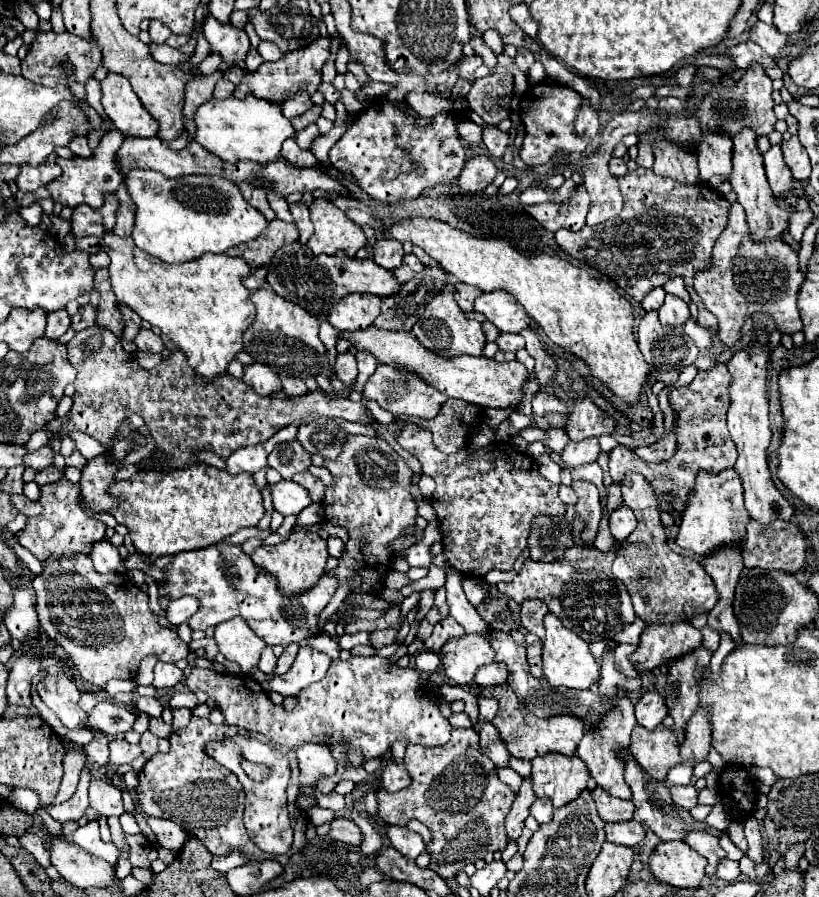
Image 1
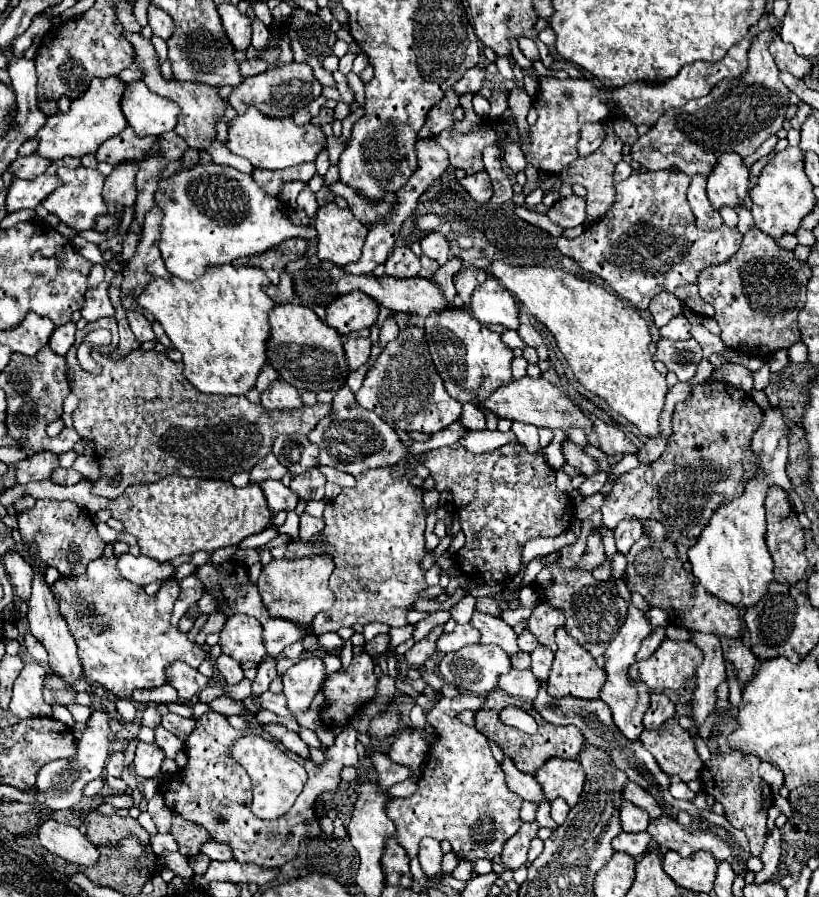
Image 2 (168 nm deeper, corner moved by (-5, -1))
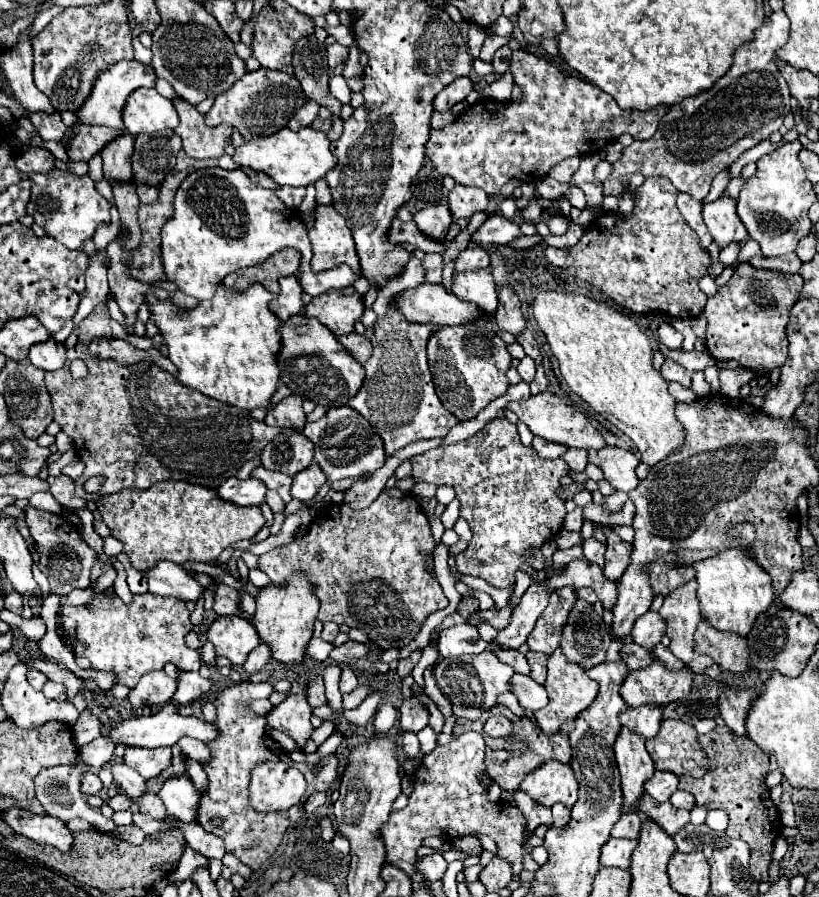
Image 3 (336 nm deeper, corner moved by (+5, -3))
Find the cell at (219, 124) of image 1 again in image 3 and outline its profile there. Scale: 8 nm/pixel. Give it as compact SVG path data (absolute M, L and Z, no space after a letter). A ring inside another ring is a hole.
M285 127L267 137L243 139L243 143L235 149L233 161L241 167L255 169L257 173L267 173L279 185L293 187L305 187L309 183L315 183L319 177L325 177L329 169L335 167L335 155L329 151L327 135L311 127L301 127L299 131L291 131L289 127Z

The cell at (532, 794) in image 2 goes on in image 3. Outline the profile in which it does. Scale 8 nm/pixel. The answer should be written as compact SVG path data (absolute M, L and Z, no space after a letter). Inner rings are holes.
M521 789L519 791L513 791L511 793L513 795L513 801L515 801L515 805L523 811L523 815L525 815L525 819L527 819L527 827L529 827L529 831L533 831L535 827L539 827L539 825L551 825L553 823L553 819L551 819L551 809L549 807L543 807L543 805L539 805L537 801L531 801L531 797L527 795L527 793L523 793Z

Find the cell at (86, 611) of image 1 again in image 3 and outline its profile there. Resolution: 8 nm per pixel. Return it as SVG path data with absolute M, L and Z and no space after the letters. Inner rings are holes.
M97 593L95 601L91 605L63 605L61 613L57 615L57 635L61 637L63 645L75 655L75 657L87 657L91 661L91 669L105 671L117 677L117 683L135 687L139 677L153 669L163 669L165 663L173 663L181 671L199 671L201 667L201 653L197 649L187 647L185 635L193 629L189 621L189 611L185 607L185 601L175 597L155 597L151 593L133 595L133 601L127 605L117 595L109 597L107 593Z

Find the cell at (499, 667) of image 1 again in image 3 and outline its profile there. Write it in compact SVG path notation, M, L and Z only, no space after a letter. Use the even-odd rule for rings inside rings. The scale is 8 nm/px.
M515 673L511 677L511 693L519 699L519 705L527 711L533 713L537 709L541 709L543 705L547 705L547 691L543 685L531 681L529 675L521 675Z

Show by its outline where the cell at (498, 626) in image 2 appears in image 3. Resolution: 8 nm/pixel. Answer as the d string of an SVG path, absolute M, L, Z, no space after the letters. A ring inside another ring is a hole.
M495 641L489 643L489 649L491 649L491 651L493 651L493 653L503 661L503 663L511 665L517 673L523 673L523 675L529 673L527 659L525 659L525 655L523 655L519 649L509 649L509 647L503 647L503 645L495 643Z

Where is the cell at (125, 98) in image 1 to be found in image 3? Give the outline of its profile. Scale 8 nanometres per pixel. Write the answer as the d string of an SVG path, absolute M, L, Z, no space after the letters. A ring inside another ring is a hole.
M139 87L135 89L123 107L125 129L131 135L157 133L165 129L175 129L179 125L177 111L173 103L161 97L155 89Z

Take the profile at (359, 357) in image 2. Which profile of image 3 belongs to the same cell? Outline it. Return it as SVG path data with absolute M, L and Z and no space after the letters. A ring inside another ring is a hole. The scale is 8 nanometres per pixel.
M349 333L349 335L343 335L339 337L339 343L347 349L347 353L357 361L357 363L365 363L371 355L371 341L363 335L357 335L357 333Z

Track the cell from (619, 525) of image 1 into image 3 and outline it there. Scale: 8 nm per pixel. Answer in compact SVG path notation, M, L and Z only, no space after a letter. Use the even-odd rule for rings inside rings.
M617 537L607 543L605 567L603 567L603 571L605 571L605 575L607 575L611 581L619 579L619 577L625 573L629 561L631 561L631 551L633 551L633 547L631 547L629 543L617 539Z

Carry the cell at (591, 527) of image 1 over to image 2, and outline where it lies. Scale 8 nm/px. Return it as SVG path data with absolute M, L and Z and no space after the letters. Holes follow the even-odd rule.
M595 529L589 535L589 539L587 539L587 549L585 549L581 561L577 563L577 569L581 569L581 571L593 571L593 569L601 567L603 563L605 563L605 551L603 551L603 543L599 539L599 533Z

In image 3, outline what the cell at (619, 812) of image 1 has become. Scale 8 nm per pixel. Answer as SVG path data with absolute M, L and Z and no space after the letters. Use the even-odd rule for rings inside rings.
M623 813L621 819L611 829L611 837L625 837L625 839L637 839L641 831L641 817L637 813Z

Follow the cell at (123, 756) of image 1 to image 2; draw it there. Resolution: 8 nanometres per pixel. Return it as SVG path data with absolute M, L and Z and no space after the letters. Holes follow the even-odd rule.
M137 743L137 751L135 751L135 771L137 775L149 779L153 777L161 765L165 761L165 753L161 747L157 747L155 743Z

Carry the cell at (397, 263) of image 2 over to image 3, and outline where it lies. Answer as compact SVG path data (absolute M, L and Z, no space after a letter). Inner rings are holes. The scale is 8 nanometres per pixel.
M411 257L411 259L405 263L403 271L397 273L397 275L393 275L393 277L381 287L379 297L377 297L377 301L373 303L373 311L375 311L379 317L383 317L383 315L387 313L389 299L391 299L395 293L401 293L403 289L421 285L421 283L425 283L425 281L423 281L423 267L421 267L421 261L415 259L415 257Z

